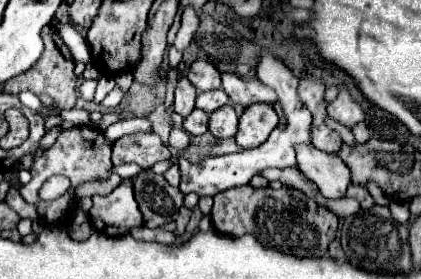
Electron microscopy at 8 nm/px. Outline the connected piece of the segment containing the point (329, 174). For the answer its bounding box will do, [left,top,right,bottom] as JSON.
[296,145,350,199]

